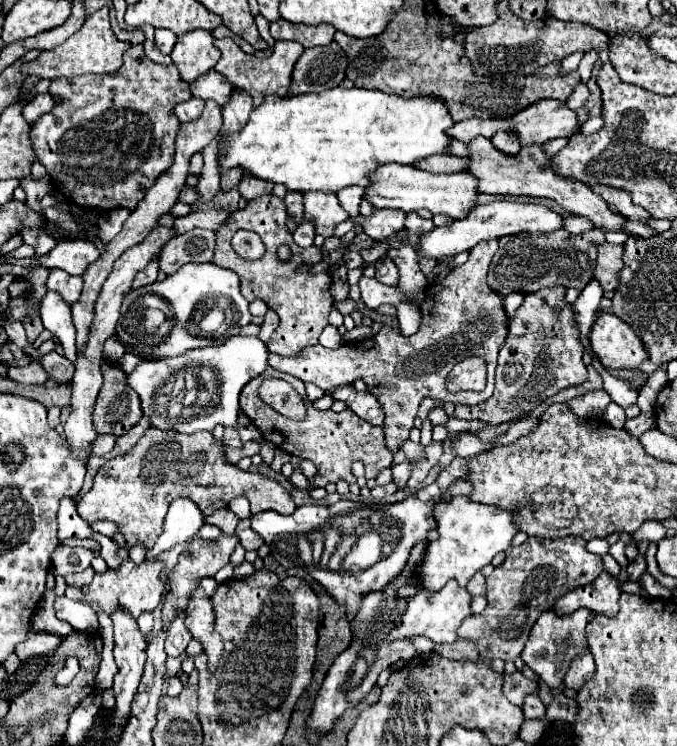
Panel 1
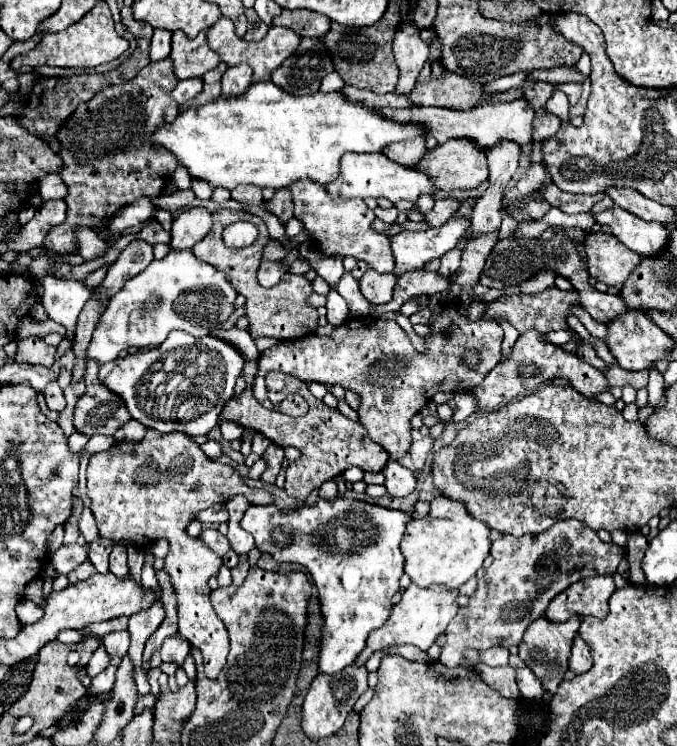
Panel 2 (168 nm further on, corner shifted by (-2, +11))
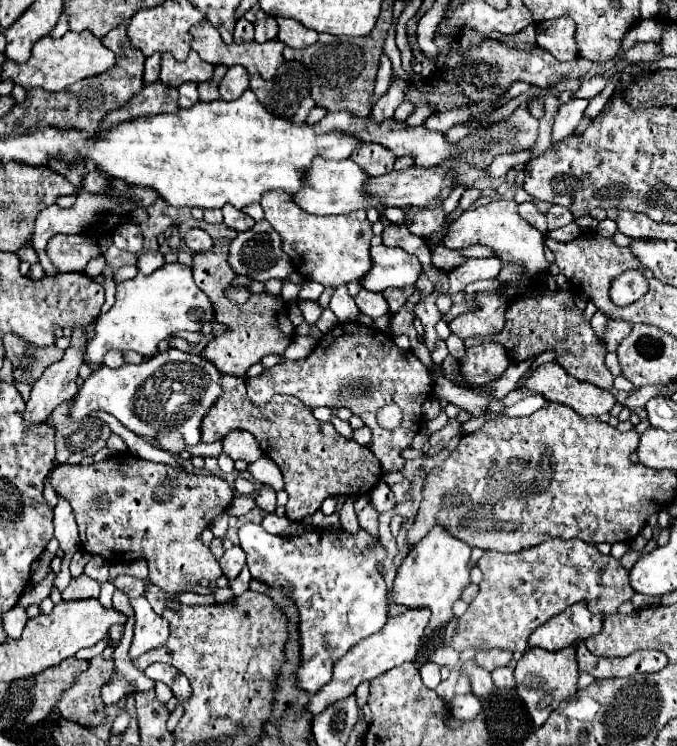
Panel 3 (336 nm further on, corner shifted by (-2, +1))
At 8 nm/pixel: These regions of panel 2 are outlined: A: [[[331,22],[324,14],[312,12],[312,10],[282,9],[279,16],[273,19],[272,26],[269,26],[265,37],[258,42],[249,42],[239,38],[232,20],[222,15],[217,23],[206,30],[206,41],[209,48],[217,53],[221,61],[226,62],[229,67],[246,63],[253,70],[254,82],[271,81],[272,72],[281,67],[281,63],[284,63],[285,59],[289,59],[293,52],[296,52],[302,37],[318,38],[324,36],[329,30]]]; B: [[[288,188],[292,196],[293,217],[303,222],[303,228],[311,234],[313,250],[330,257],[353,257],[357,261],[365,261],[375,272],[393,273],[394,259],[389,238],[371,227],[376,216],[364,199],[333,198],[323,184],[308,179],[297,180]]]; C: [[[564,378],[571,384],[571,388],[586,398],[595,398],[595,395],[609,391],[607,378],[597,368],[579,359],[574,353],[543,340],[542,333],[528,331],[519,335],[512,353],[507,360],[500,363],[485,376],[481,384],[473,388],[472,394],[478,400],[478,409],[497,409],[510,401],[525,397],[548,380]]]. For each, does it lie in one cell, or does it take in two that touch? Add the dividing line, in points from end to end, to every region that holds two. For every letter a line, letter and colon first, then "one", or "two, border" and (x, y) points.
A: two, border (272, 25), (288, 27), (302, 36)
B: one
C: one

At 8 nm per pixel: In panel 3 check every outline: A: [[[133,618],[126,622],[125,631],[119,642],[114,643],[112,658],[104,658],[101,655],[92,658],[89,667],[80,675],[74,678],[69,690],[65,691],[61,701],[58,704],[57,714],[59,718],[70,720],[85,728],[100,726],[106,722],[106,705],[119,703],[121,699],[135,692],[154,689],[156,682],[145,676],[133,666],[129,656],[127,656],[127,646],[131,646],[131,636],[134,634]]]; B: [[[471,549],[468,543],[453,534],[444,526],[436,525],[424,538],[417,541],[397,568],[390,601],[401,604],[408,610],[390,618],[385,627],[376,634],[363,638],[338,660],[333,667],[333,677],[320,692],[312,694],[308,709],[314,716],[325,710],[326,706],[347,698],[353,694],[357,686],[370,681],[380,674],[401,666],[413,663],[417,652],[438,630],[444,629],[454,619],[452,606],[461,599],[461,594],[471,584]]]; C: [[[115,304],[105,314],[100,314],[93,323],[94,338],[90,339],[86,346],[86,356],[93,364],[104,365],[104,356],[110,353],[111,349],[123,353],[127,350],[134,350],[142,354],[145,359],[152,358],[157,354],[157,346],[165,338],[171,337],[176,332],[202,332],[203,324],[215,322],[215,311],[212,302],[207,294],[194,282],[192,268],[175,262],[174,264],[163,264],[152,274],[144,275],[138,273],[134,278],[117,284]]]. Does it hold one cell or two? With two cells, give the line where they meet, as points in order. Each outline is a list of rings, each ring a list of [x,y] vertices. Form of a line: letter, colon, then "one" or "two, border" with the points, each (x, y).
A: two, border (112, 658), (112, 671), (99, 690), (100, 699), (105, 705)
B: two, border (408, 609), (410, 607), (423, 606), (430, 612), (428, 626), (423, 635), (425, 642)
C: one

